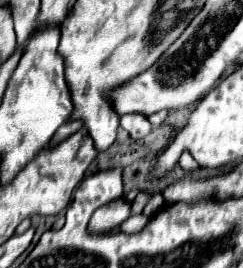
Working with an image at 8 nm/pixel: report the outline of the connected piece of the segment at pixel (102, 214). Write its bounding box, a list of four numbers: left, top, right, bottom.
[88,198,130,234]

